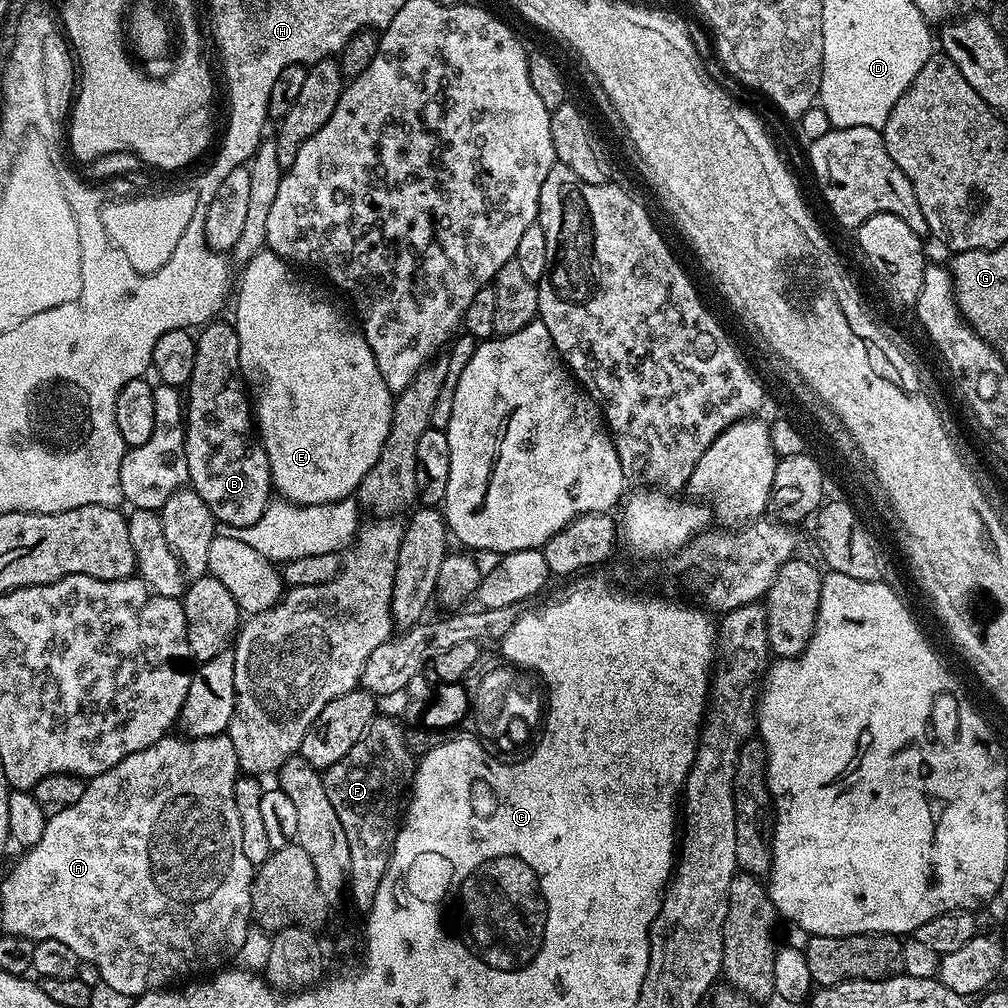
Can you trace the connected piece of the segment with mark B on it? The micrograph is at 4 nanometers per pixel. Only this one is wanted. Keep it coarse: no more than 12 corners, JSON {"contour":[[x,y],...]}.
{"contour":[[231,323],[199,329],[188,484],[245,528],[274,489]]}

